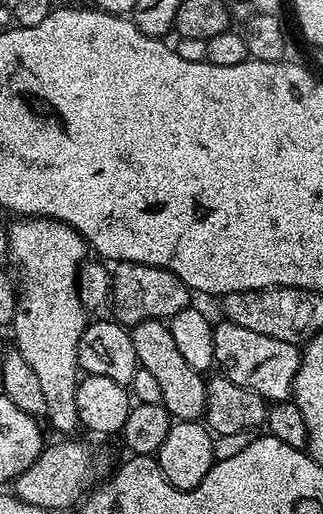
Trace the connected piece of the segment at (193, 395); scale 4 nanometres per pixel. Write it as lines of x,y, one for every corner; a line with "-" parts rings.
143,321
137,325
131,326
132,342
136,352
137,362
154,375
154,380
162,387
162,399
160,404
166,407
166,411
176,421
200,421
205,416
206,407
206,381
190,363
186,363
186,358
178,352
178,346
174,343
174,335
170,335
170,327
164,321

